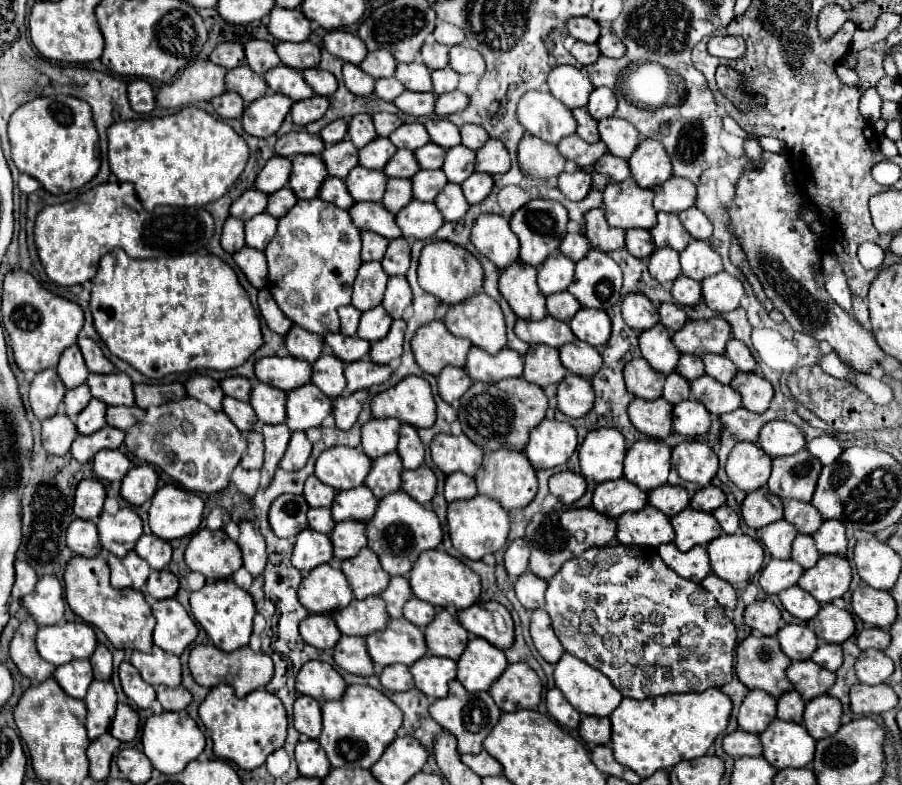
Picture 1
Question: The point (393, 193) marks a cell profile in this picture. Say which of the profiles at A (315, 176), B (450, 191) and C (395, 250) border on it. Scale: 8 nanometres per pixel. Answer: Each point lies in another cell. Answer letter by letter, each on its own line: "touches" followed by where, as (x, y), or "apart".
A: apart
B: apart
C: apart

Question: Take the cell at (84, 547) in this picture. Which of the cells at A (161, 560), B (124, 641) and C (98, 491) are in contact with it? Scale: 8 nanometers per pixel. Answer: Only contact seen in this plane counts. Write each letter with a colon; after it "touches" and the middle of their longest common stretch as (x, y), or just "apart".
A: apart
B: touches (88, 556)
C: touches (86, 519)

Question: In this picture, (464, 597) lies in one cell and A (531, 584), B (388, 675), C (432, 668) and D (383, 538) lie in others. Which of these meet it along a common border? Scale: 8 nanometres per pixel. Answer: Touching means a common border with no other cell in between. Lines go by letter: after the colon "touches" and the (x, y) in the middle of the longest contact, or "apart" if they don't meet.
A: apart
B: apart
C: apart
D: touches (418, 558)

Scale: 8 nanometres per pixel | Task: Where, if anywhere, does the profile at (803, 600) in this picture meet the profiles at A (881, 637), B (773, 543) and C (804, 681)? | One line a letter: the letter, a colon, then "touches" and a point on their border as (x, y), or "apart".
A: apart
B: apart
C: apart

